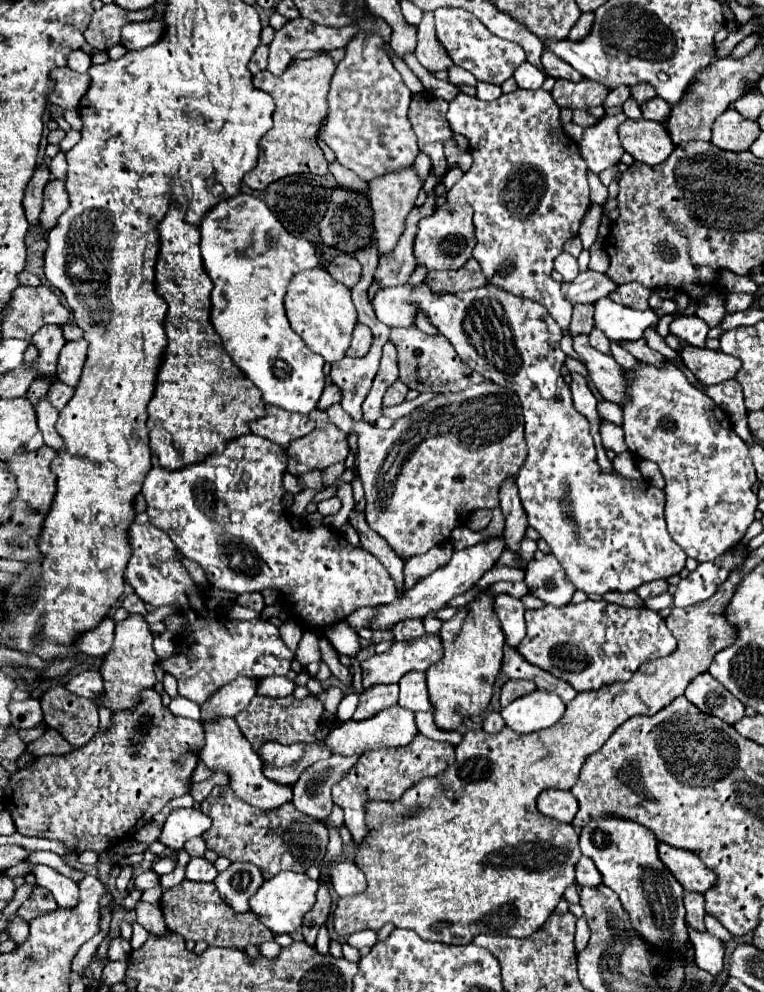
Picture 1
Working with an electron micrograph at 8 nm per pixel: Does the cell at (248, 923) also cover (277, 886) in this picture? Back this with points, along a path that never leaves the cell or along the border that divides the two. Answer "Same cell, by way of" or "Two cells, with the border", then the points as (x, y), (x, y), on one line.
Two cells, with the border (251, 912), (255, 913), (258, 919), (276, 935)

